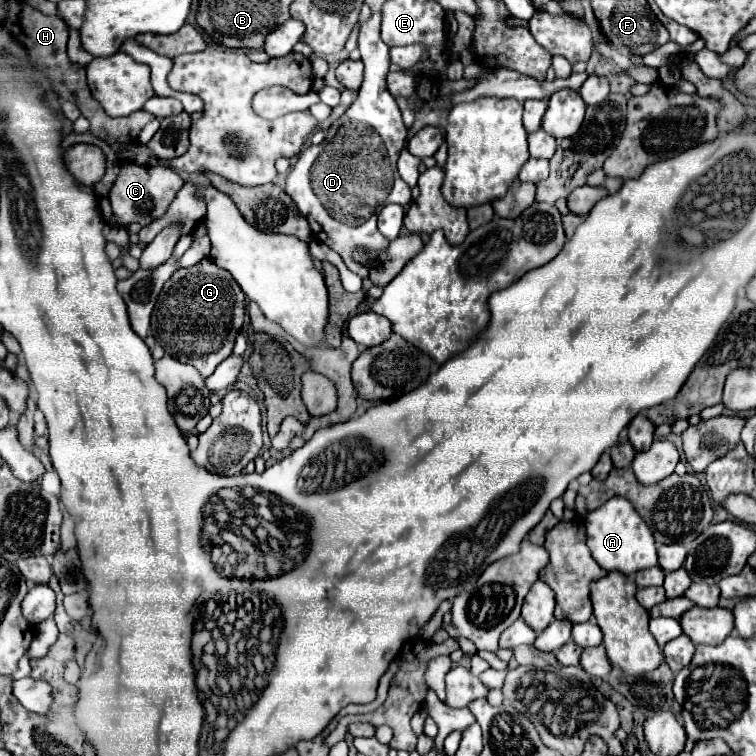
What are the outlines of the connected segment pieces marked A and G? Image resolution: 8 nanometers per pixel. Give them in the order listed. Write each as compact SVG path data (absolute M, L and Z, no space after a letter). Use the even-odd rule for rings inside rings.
M615 496L597 510L589 512L585 518L585 530L587 530L587 546L595 562L603 570L619 570L623 574L635 574L637 570L651 568L657 564L653 534L651 530L647 530L647 524L643 522L643 518L639 518L639 514L633 510L627 498Z
M209 258L199 264L177 270L163 286L153 310L151 332L169 356L185 356L203 378L207 378L223 358L233 352L235 338L245 318L245 294L227 270L215 266Z

